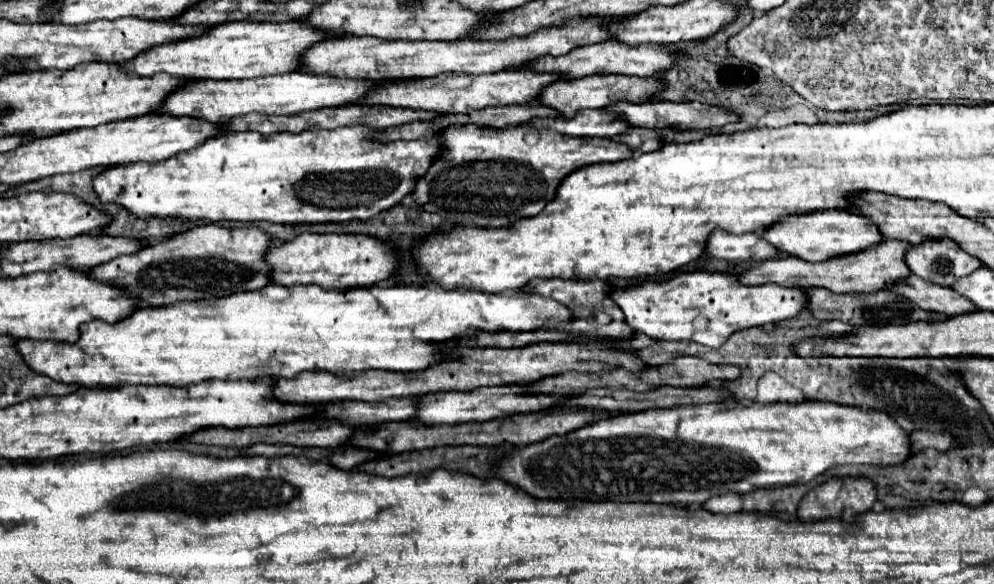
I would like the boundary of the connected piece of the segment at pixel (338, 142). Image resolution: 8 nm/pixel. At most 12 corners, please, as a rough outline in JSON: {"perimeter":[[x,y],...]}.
{"perimeter":[[234,132],[94,178],[136,216],[324,224],[412,194],[436,138]]}

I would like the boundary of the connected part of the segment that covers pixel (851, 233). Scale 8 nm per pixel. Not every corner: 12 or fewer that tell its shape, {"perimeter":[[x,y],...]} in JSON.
{"perimeter":[[848,210],[784,216],[762,236],[788,256],[822,262],[884,240]]}

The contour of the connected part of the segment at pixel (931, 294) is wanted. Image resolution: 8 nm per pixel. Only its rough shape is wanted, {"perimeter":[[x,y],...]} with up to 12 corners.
{"perimeter":[[918,276],[892,292],[950,318],[978,310],[966,296]]}

